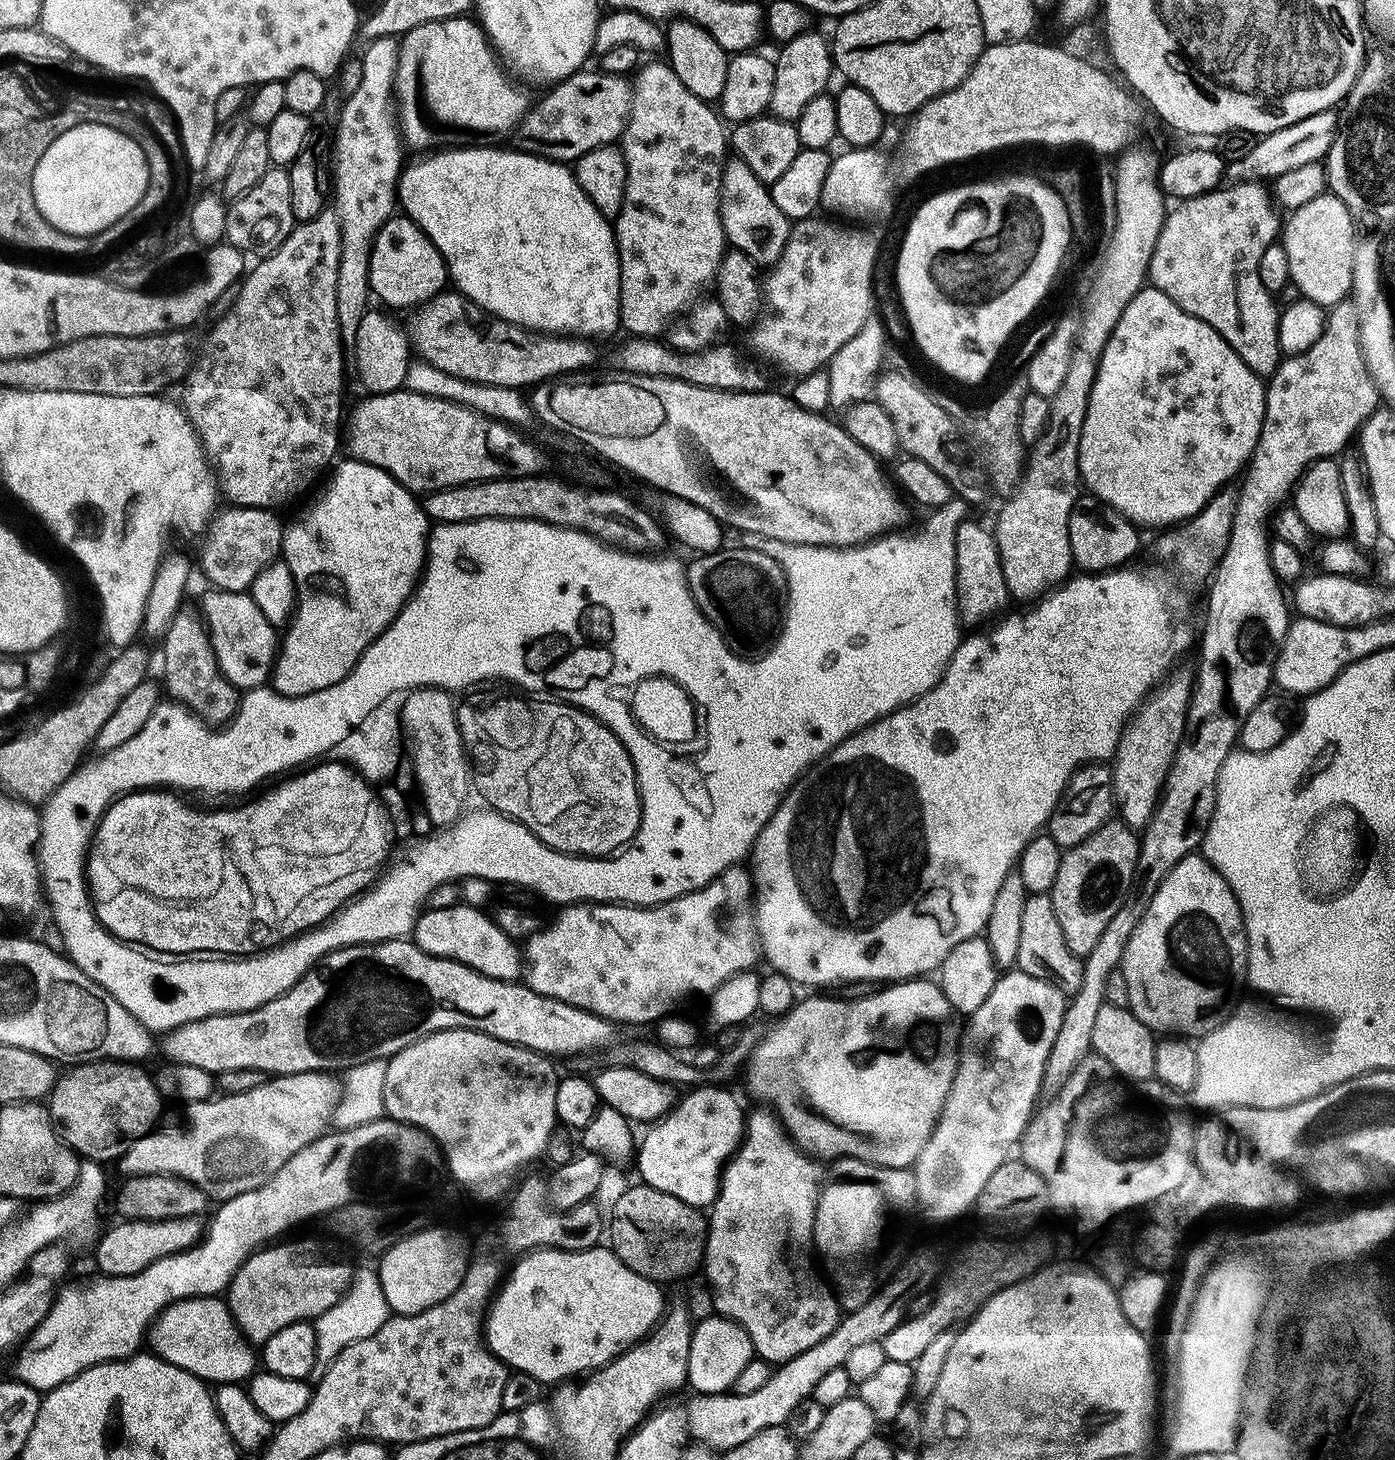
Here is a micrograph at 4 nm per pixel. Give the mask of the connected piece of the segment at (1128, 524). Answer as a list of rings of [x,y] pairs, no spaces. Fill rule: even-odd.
[[[1081,494],[1070,510],[1068,523],[1073,565],[1084,574],[1110,572],[1113,568],[1127,565],[1131,561],[1128,559],[1140,548],[1140,536],[1136,532],[1139,532],[1137,525],[1118,510],[1114,510],[1097,496]]]

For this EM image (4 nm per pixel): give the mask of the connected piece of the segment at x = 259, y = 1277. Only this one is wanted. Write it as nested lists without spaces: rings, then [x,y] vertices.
[[[292,1240],[289,1244],[276,1242],[252,1253],[242,1262],[226,1289],[226,1303],[241,1335],[253,1346],[262,1346],[270,1334],[278,1334],[282,1326],[290,1326],[299,1320],[312,1322],[339,1302],[350,1283],[350,1269],[340,1260],[324,1253],[316,1240]]]

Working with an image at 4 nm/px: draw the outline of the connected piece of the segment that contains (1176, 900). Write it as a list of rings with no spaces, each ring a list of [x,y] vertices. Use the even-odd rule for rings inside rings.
[[[1191,854],[1182,858],[1161,881],[1126,946],[1122,971],[1128,987],[1128,1007],[1153,1033],[1199,1038],[1232,1015],[1248,974],[1244,916],[1226,878],[1222,878],[1220,871],[1203,855]]]

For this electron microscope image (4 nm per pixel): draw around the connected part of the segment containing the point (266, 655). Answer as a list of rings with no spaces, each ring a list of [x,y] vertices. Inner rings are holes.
[[[208,590],[200,600],[198,615],[204,621],[214,658],[226,679],[237,690],[265,687],[276,660],[276,648],[278,652],[278,628],[258,610],[258,602],[254,602],[251,594]]]

